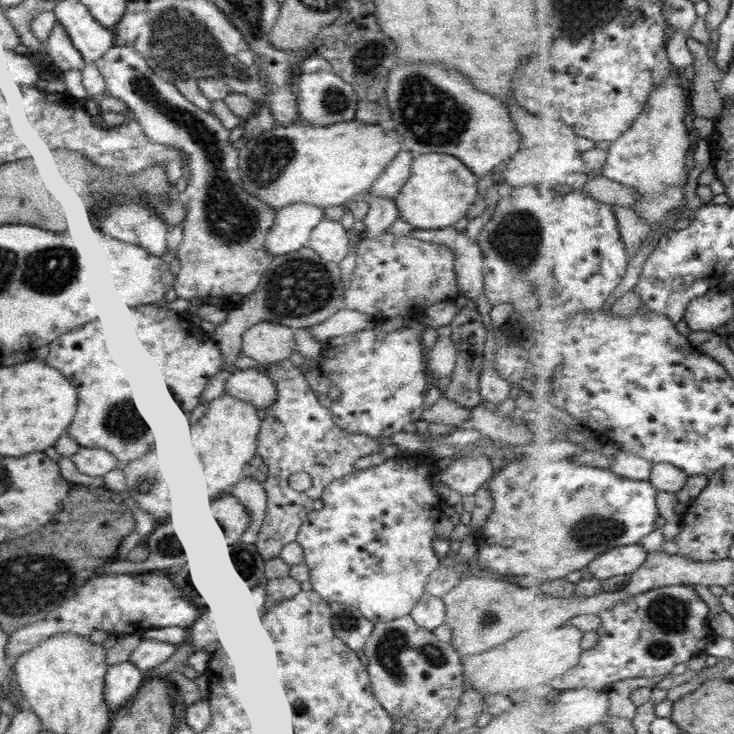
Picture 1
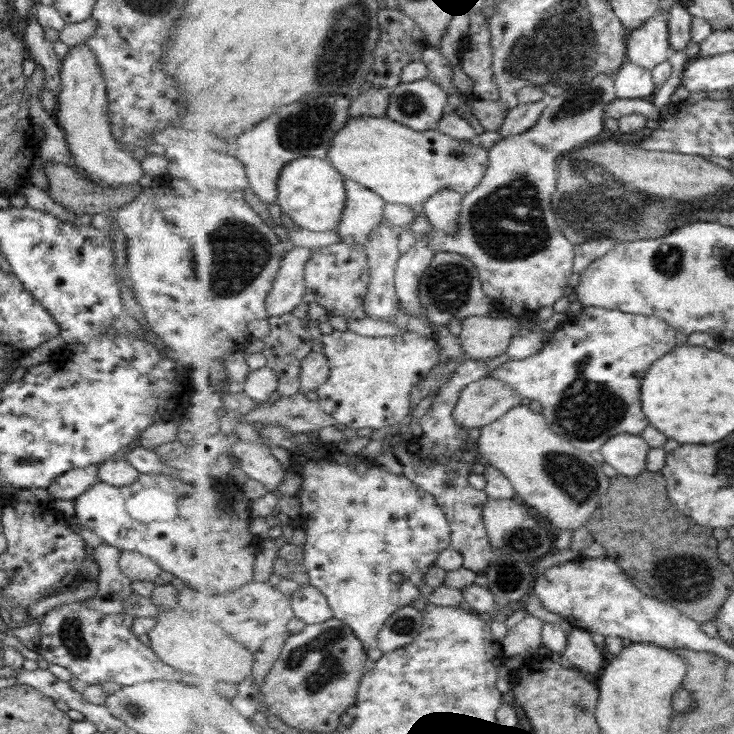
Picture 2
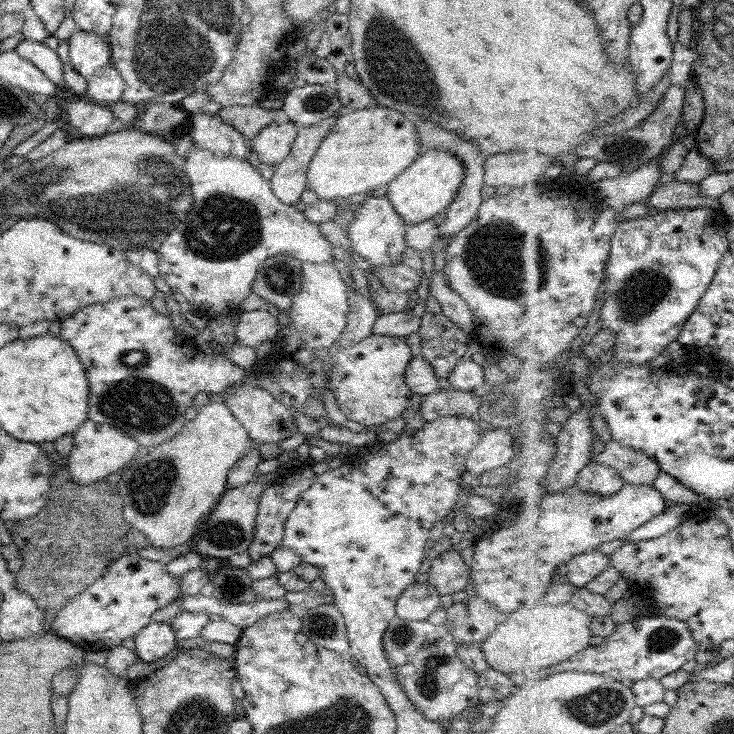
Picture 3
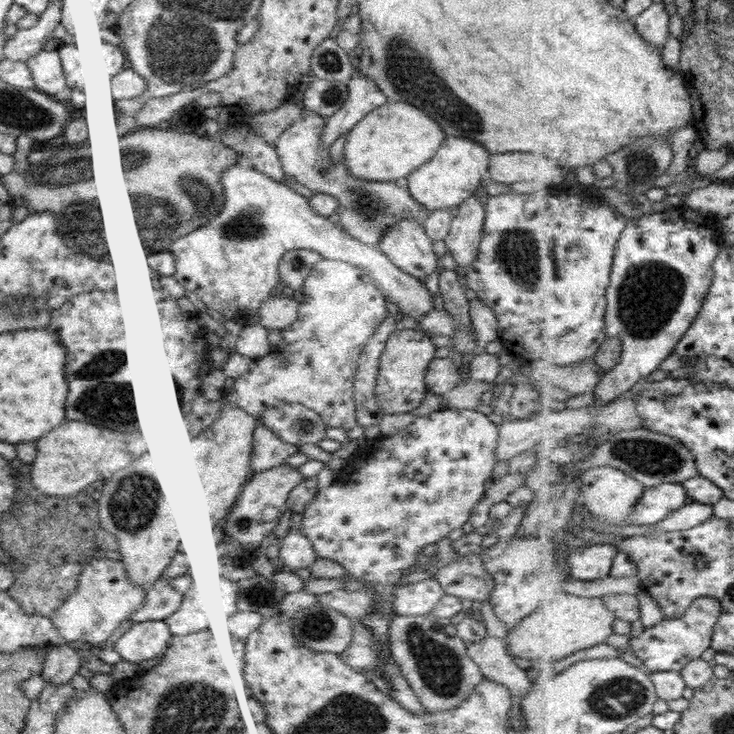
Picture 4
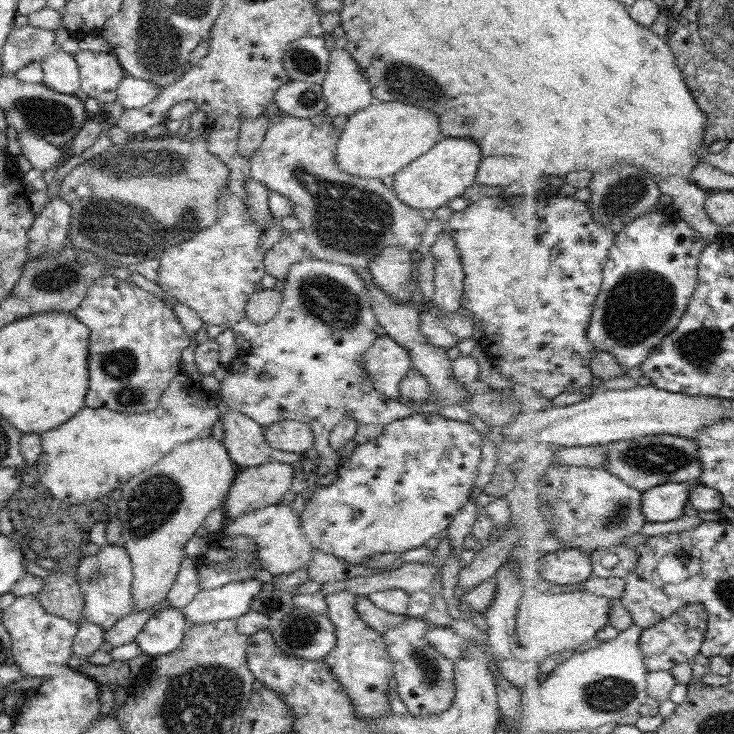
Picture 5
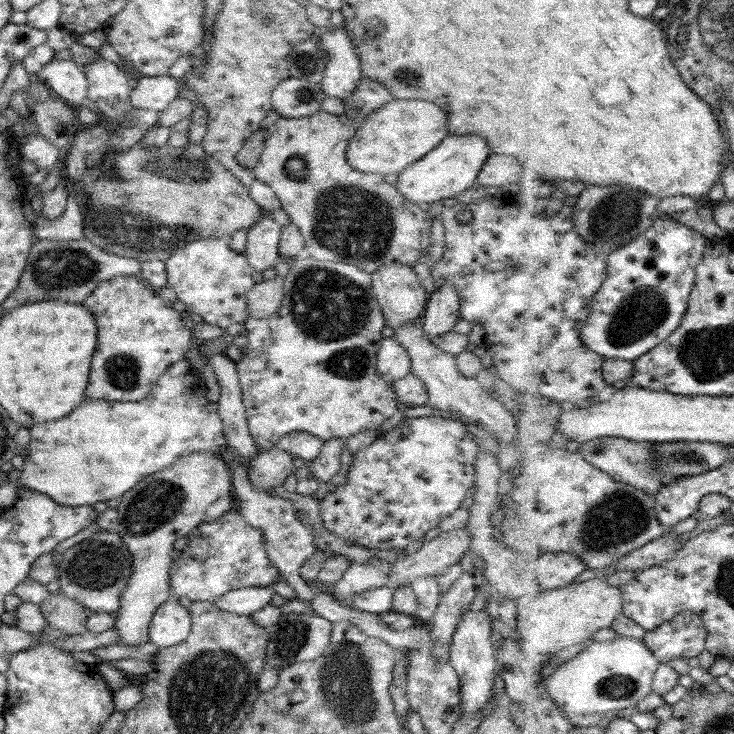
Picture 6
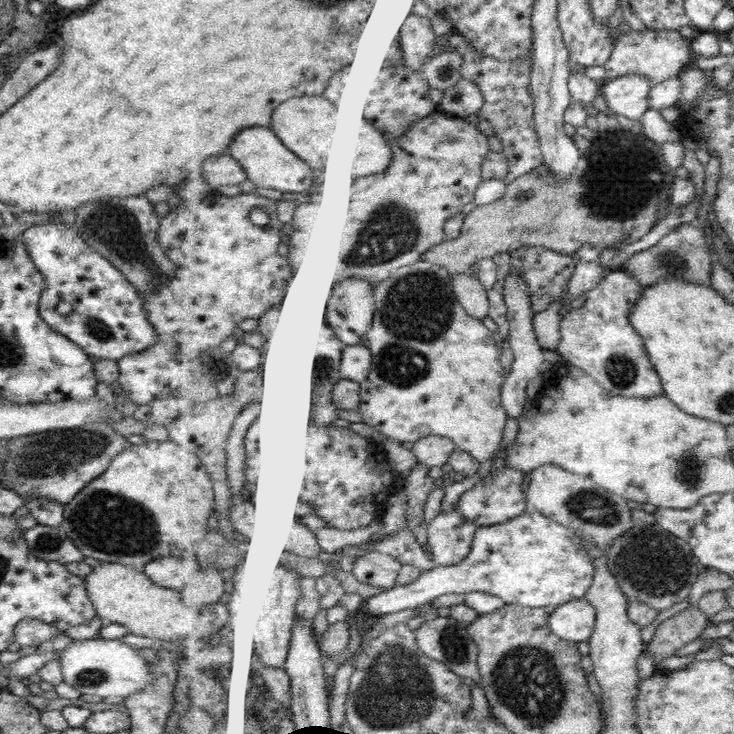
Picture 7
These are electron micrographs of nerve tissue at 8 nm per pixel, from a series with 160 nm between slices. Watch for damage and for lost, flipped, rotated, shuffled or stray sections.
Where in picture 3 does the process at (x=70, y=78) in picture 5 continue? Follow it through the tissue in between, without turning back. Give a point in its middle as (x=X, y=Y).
(x=45, y=60)

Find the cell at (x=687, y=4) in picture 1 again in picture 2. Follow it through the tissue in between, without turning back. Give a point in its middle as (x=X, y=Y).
(x=75, y=6)

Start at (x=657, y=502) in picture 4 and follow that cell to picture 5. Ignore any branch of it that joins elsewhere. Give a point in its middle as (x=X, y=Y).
(x=664, y=503)

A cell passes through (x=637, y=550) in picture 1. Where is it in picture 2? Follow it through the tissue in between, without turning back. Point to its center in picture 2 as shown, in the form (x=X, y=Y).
(x=137, y=568)

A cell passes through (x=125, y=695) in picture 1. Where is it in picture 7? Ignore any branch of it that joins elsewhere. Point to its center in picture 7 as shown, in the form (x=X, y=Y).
(x=575, y=621)

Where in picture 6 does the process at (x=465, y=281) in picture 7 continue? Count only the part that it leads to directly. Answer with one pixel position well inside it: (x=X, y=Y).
(x=262, y=298)

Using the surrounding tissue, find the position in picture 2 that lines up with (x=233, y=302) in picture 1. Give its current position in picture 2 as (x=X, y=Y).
(x=513, y=308)

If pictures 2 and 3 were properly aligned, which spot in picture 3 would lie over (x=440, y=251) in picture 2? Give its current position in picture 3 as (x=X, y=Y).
(x=293, y=251)

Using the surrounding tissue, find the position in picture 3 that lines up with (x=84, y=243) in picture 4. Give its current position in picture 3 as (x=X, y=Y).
(x=97, y=240)

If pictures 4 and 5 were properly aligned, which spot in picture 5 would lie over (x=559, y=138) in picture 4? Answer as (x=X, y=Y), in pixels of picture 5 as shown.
(x=553, y=139)

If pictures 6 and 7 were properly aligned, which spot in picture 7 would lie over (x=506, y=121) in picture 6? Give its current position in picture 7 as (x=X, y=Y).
(x=221, y=120)

